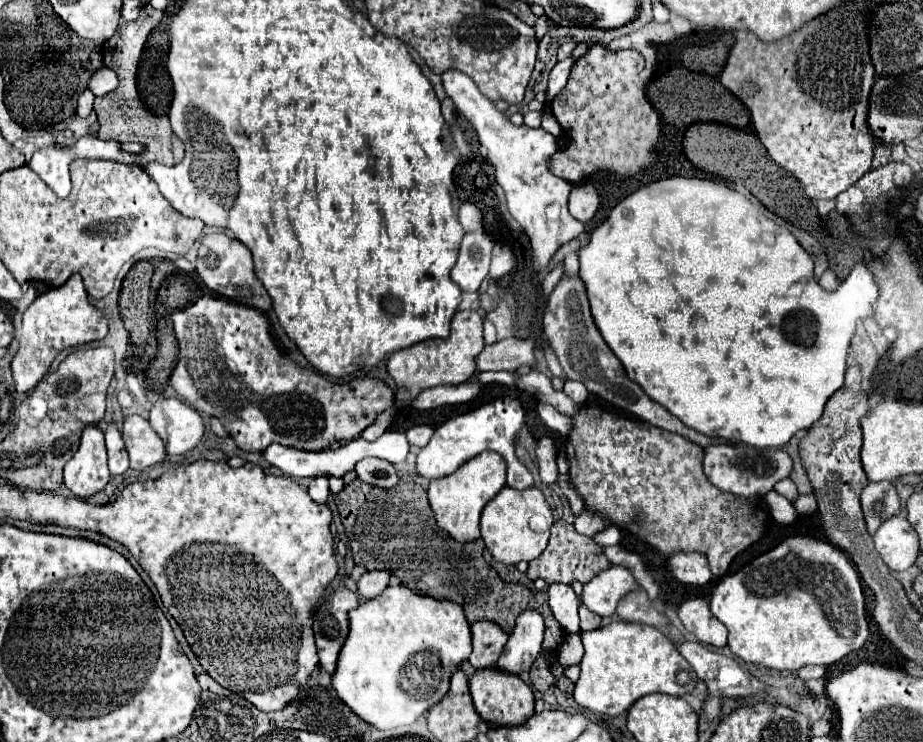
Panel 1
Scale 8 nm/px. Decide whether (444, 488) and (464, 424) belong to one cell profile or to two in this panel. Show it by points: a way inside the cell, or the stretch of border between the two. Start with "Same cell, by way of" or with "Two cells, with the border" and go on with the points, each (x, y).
Two cells, with the border (430, 481), (453, 474), (460, 466), (463, 466), (474, 456), (482, 454), (482, 452), (494, 451), (500, 454), (506, 461), (507, 485)

